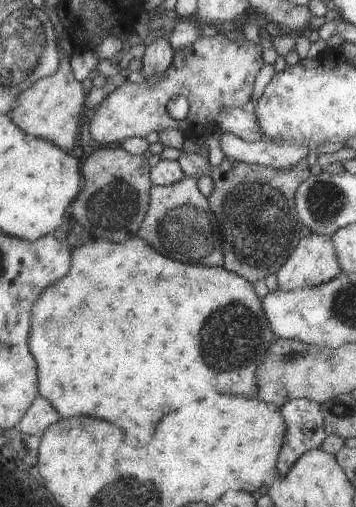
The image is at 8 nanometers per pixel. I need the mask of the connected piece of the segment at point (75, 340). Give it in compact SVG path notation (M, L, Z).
M92 238L79 247L70 247L70 269L59 279L47 285L41 295L35 299L31 307L27 349L35 361L37 371L37 395L47 399L58 411L60 418L103 417L105 421L115 421L123 433L127 433L127 441L131 445L143 445L147 437L151 437L155 423L169 411L175 411L183 403L193 403L203 399L209 393L231 393L253 398L255 387L255 367L261 363L265 349L271 345L275 335L271 333L263 315L262 301L255 295L254 287L245 278L227 273L221 267L203 267L203 265L183 265L169 257L159 255L141 239L131 239L125 243L111 243L104 238Z

